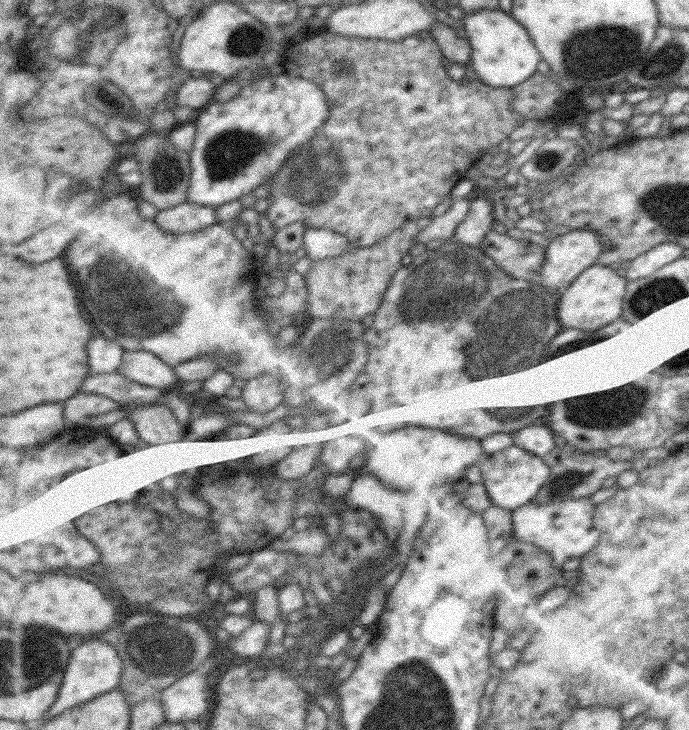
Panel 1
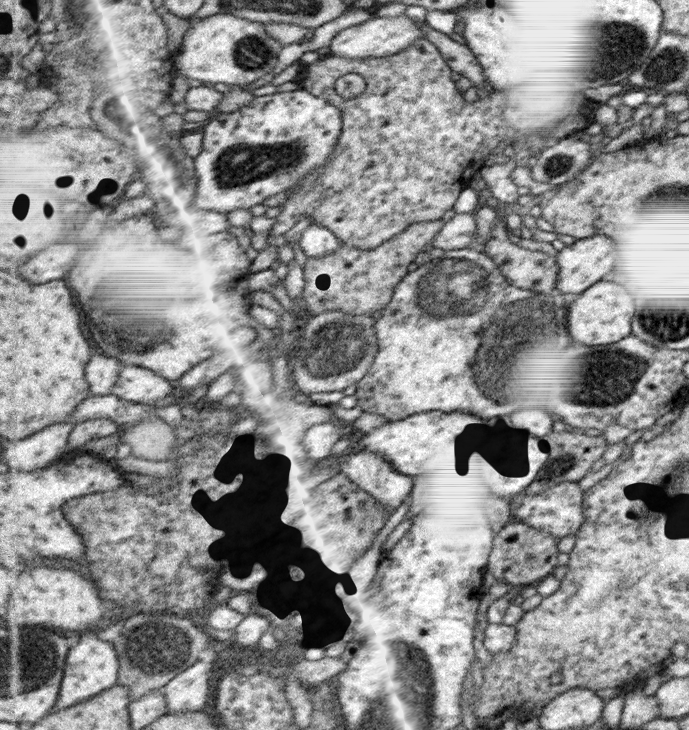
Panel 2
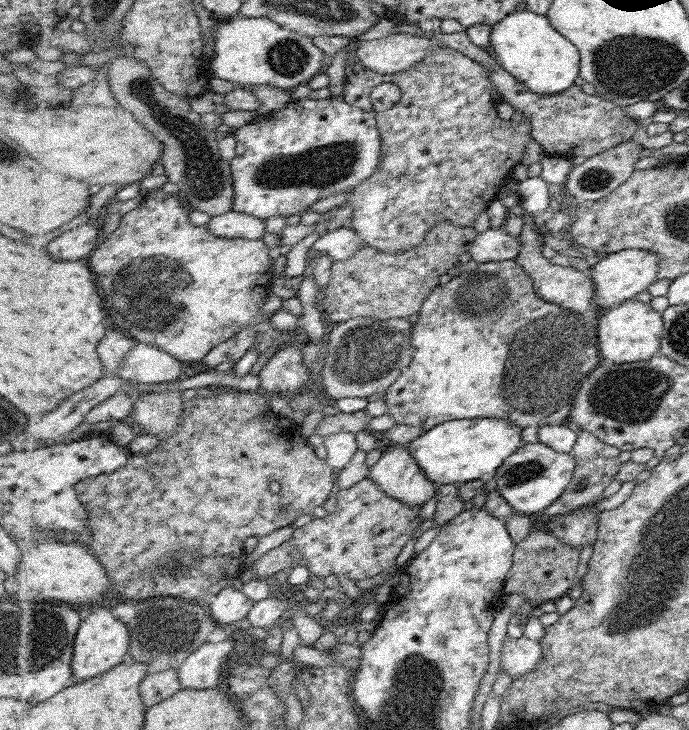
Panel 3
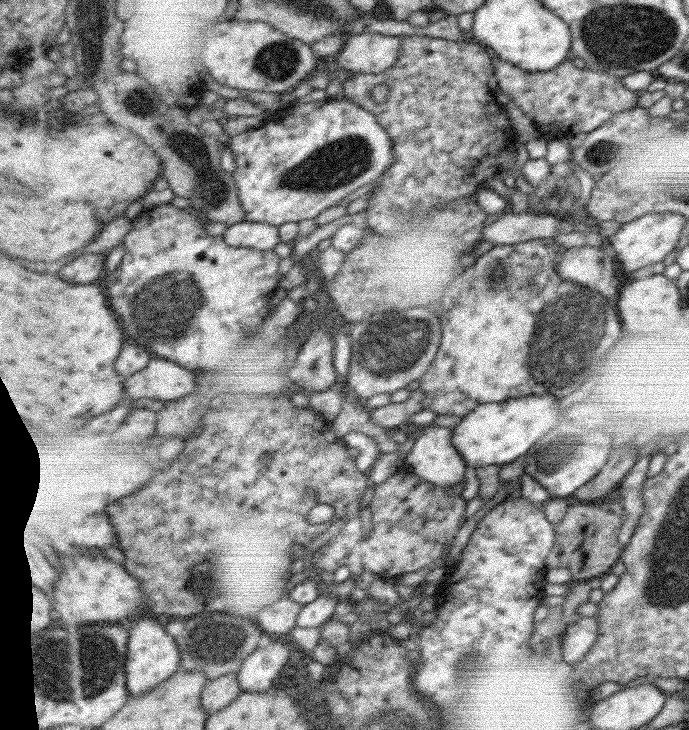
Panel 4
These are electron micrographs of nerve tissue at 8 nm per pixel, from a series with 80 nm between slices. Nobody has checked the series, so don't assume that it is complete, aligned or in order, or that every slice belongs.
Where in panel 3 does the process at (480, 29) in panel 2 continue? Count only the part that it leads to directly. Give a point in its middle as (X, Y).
(528, 44)

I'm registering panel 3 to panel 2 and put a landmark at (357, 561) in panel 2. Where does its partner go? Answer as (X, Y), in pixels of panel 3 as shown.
(379, 568)

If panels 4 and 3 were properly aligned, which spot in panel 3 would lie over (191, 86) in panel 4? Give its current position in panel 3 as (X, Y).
(195, 74)

